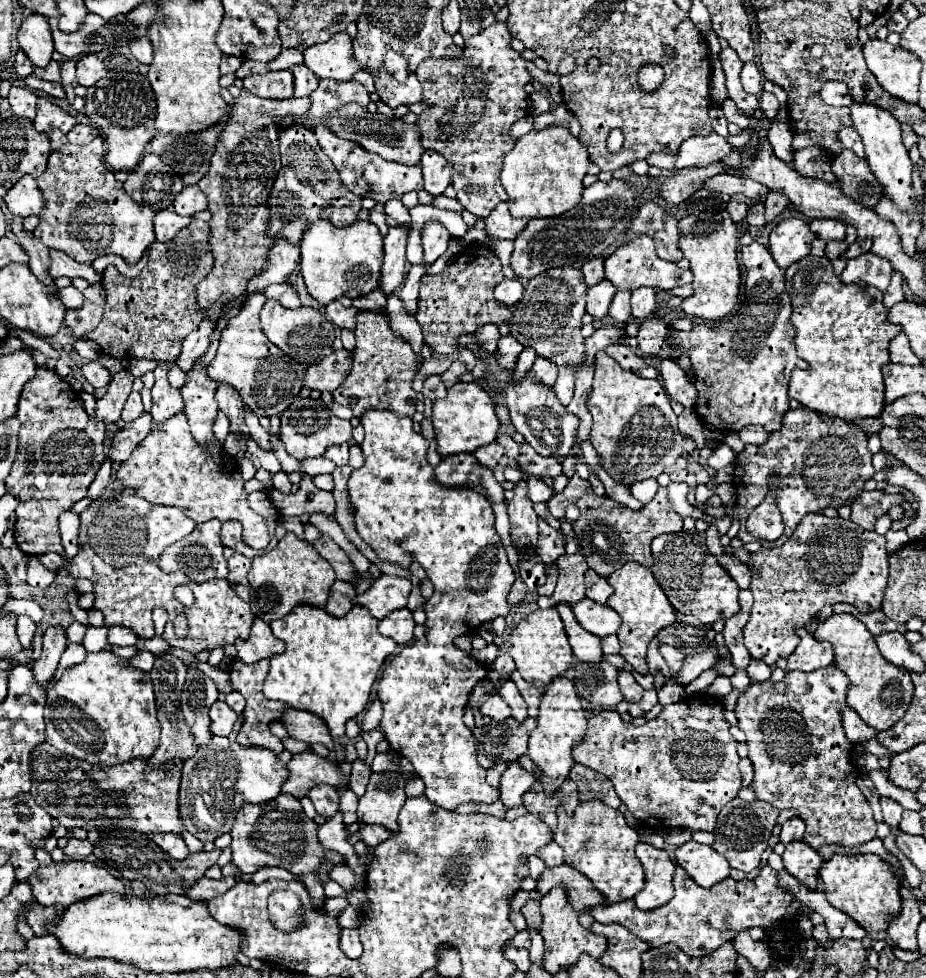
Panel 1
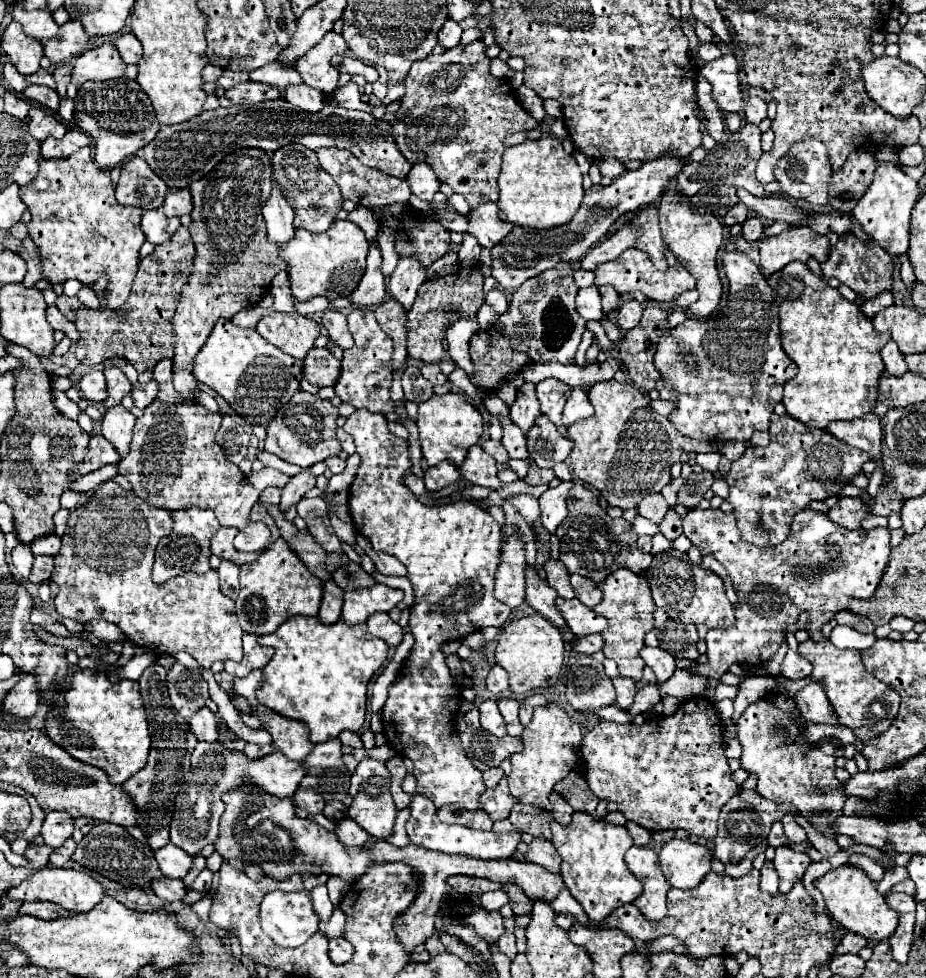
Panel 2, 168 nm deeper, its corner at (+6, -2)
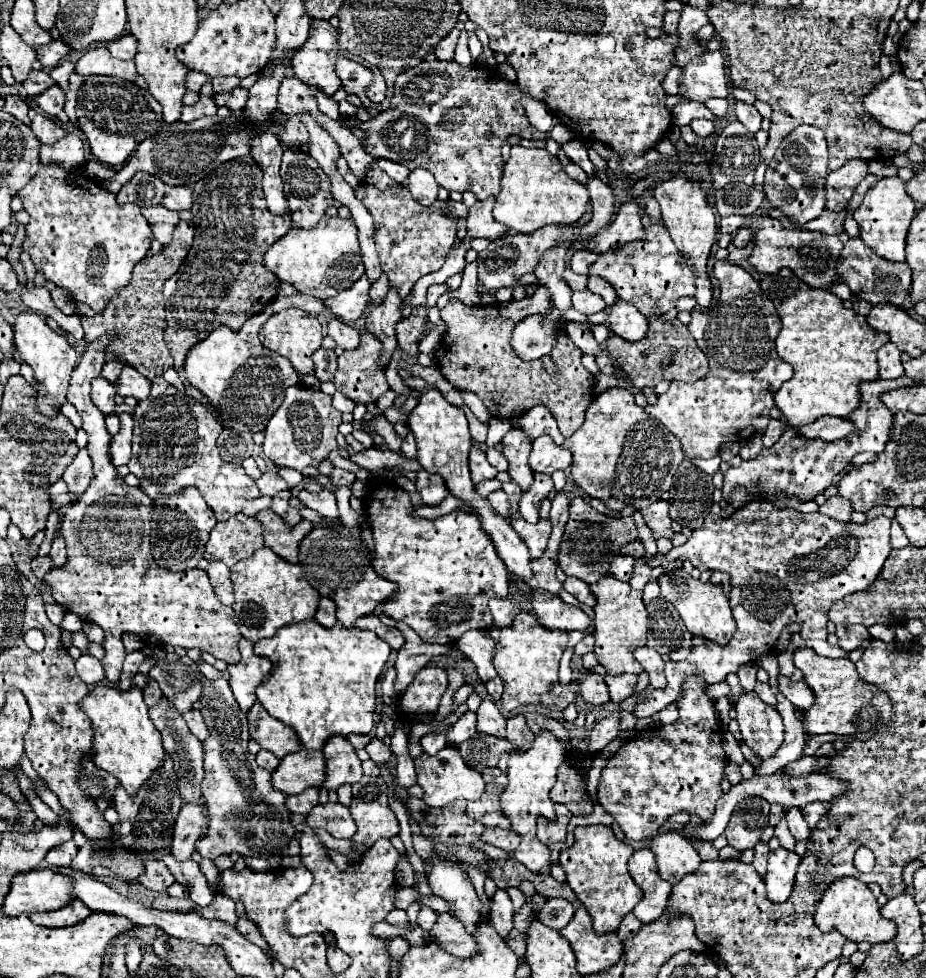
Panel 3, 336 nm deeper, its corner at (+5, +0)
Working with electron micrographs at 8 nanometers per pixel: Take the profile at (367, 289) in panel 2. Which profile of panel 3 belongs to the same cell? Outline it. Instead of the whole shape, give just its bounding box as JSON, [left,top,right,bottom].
[324,277,370,323]

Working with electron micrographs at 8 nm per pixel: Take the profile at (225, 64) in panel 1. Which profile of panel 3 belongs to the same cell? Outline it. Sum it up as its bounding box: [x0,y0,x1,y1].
[184,71,210,91]

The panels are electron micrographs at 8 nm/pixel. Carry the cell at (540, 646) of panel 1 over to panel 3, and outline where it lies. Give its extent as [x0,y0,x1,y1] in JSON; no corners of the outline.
[494,613,576,711]

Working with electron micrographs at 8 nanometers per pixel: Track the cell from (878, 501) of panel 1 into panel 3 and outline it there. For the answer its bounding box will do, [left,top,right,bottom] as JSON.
[818,497,852,521]

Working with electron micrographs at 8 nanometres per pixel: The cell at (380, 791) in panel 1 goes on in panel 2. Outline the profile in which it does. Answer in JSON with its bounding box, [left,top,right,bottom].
[347,777,397,839]

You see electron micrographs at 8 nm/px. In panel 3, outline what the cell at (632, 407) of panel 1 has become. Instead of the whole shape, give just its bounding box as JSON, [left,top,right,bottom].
[562,387,684,511]

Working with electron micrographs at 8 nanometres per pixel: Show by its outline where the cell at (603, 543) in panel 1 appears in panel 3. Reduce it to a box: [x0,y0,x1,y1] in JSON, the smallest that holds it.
[558,497,638,585]

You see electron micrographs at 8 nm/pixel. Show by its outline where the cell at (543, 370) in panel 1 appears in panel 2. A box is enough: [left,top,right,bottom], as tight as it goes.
[511,381,539,431]

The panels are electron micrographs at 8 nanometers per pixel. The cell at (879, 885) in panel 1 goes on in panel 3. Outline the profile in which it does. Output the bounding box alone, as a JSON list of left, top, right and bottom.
[814,877,896,943]

